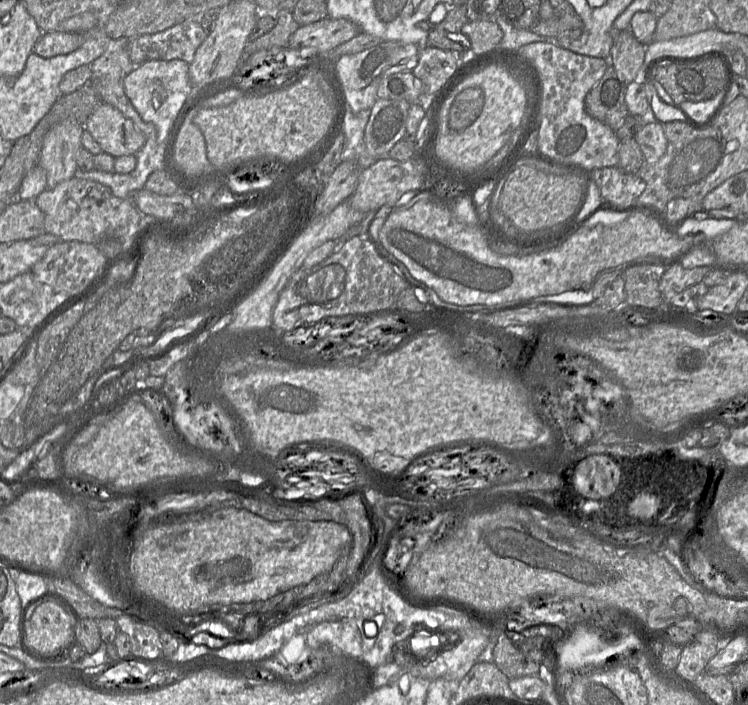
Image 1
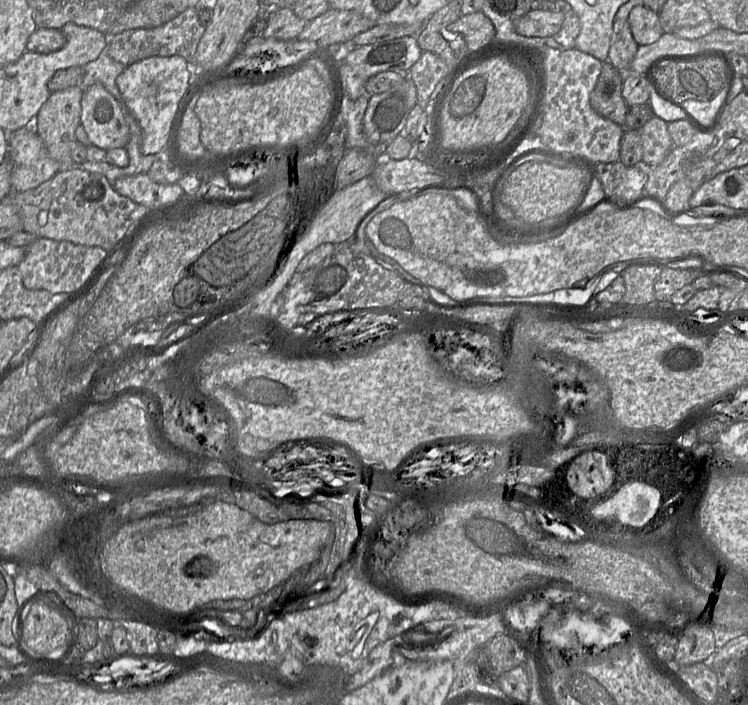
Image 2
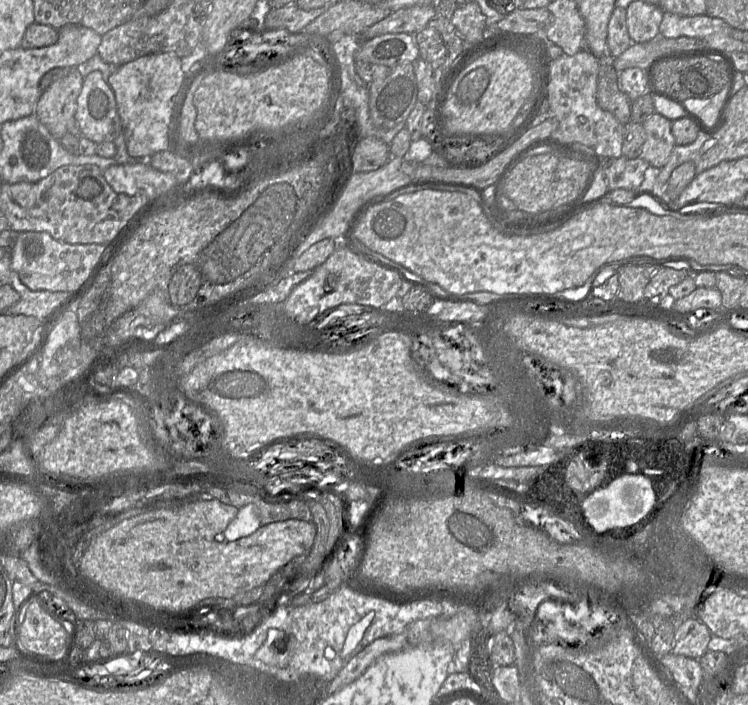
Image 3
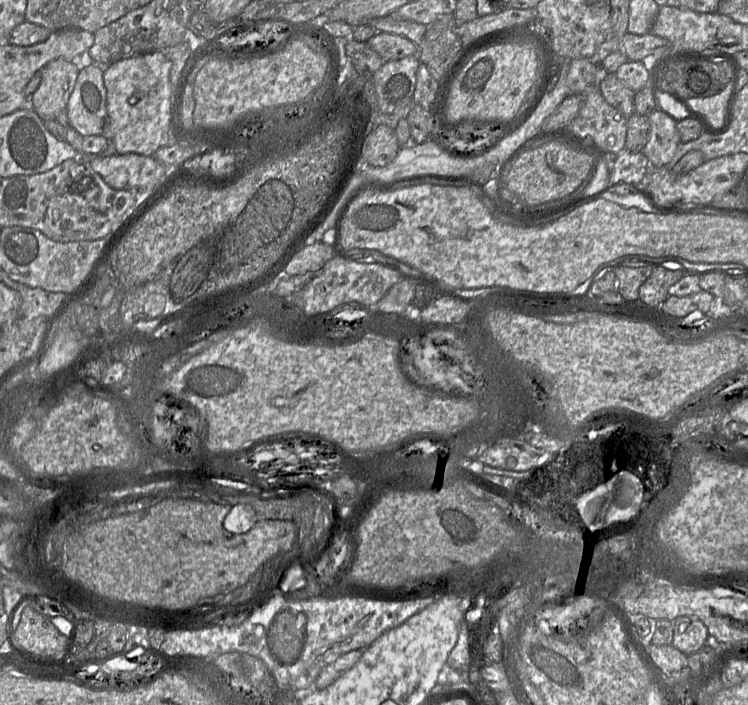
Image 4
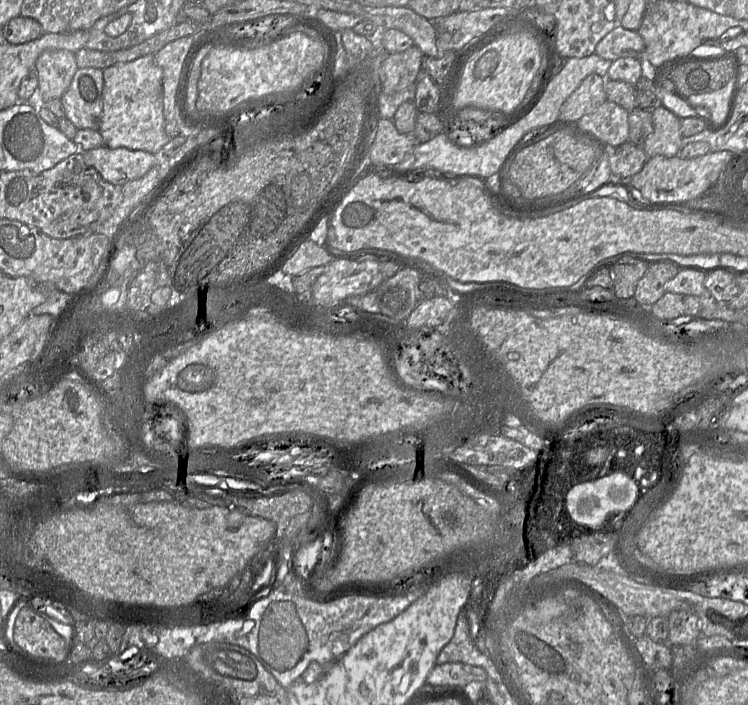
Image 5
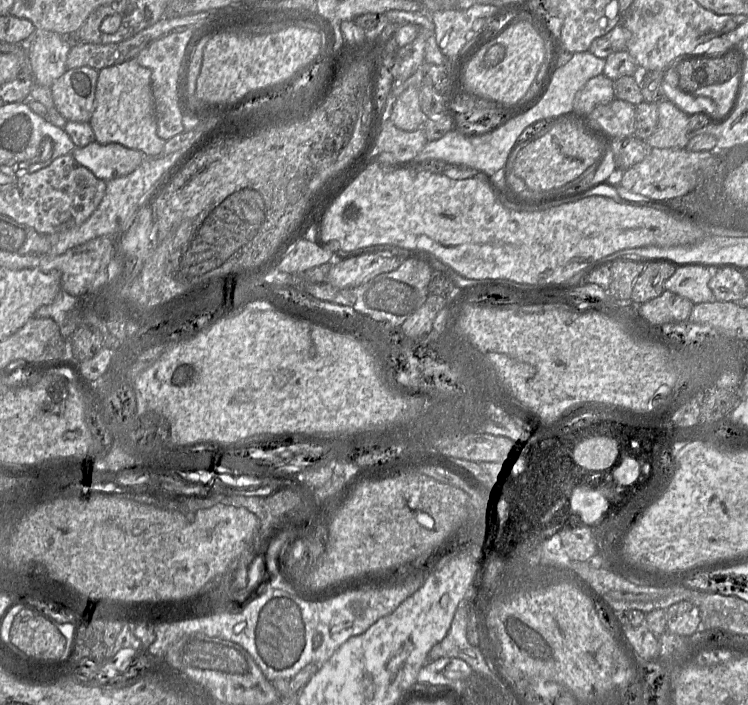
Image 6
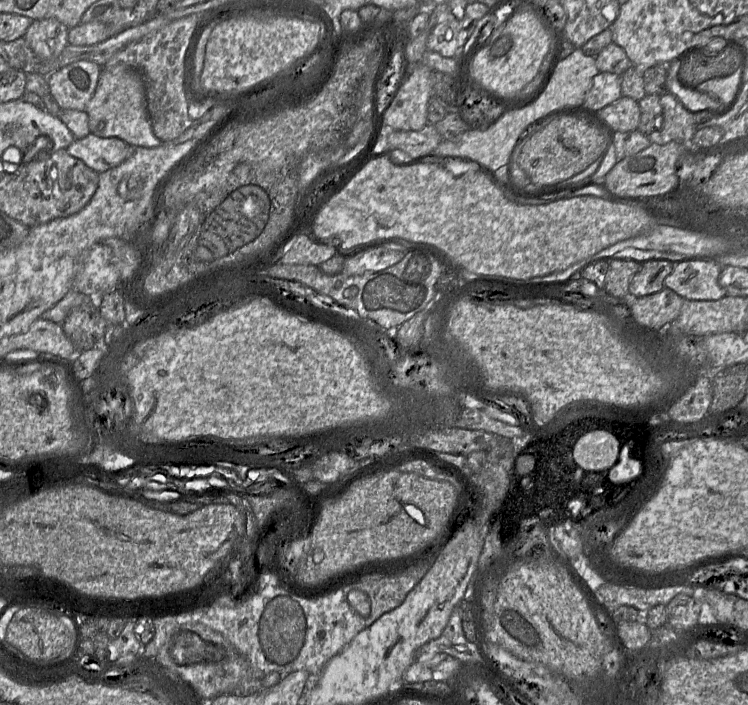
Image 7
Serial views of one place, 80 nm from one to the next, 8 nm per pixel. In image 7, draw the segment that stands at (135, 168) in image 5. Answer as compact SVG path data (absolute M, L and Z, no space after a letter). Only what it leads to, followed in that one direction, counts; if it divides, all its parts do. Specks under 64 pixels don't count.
M90 132L81 139L74 139L66 149L71 156L95 172L102 173L120 165L133 154L136 147L119 138L102 138Z

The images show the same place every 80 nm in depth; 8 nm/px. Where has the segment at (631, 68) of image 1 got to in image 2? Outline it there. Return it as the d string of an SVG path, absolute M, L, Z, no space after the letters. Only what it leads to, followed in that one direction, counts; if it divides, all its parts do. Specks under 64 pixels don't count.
M615 19L607 61L612 63L621 73L626 74L638 46L628 20Z

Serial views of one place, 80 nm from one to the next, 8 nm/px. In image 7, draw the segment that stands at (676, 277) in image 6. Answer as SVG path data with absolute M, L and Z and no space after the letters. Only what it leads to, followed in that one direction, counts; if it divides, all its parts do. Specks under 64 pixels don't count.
M690 259L674 263L664 287L686 300L718 300L726 296L719 285L721 266L713 259Z

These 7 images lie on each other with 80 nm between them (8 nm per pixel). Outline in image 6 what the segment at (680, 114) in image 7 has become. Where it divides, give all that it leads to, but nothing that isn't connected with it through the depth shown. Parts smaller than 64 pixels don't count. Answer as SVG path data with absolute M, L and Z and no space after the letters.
M669 100L658 103L658 124L655 132L646 140L652 148L685 149L688 144L689 115Z

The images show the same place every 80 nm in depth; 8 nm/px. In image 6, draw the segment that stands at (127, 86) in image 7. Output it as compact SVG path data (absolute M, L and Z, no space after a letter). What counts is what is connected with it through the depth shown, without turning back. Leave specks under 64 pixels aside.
M131 59L99 70L93 112L89 124L95 140L100 144L118 143L127 148L143 152L147 157L162 154L166 141L157 135L157 120L151 88L151 71Z

